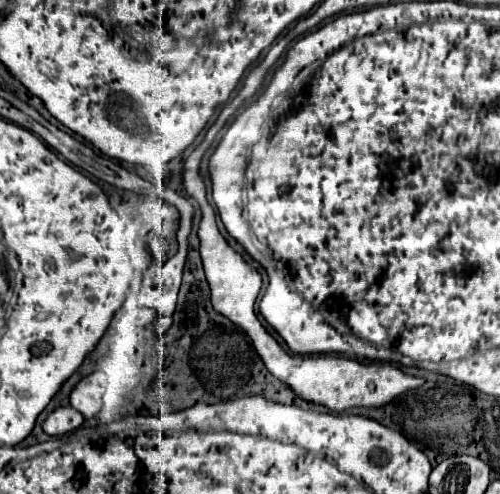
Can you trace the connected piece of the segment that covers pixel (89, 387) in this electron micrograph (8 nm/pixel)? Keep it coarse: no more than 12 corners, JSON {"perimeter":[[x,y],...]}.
{"perimeter":[[93,371],[71,393],[71,407],[91,419],[101,409],[105,375]]}

